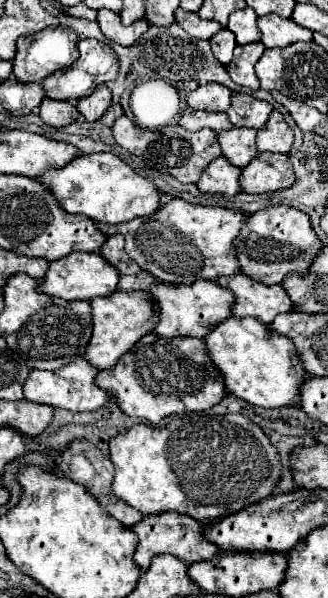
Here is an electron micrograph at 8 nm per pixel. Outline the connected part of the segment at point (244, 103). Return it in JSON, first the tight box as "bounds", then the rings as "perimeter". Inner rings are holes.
{"bounds":[226,93,272,129],"perimeter":[[[234,93],[232,95],[232,105],[226,111],[230,123],[234,127],[252,127],[252,129],[262,129],[268,121],[268,115],[272,113],[272,105],[266,101],[258,101],[252,95],[246,93]]]}

